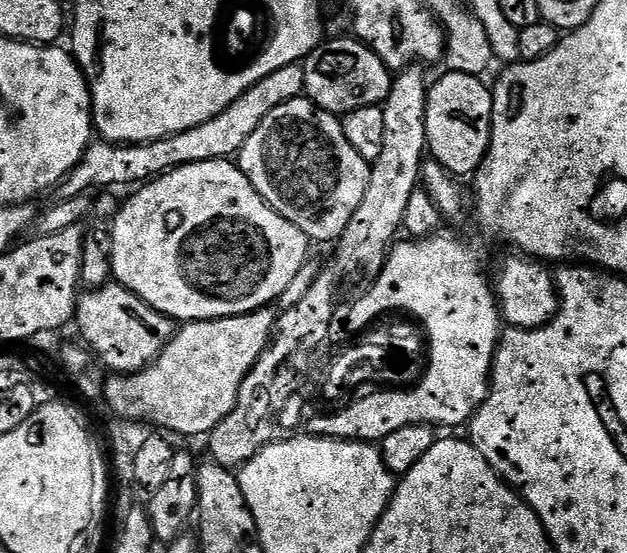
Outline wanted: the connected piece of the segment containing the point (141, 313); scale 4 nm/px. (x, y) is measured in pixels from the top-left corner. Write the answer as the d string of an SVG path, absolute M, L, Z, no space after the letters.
M119 284L92 288L81 293L76 299L74 326L80 329L84 337L83 345L120 376L139 374L145 370L166 348L174 333L173 319L150 308L150 304Z

